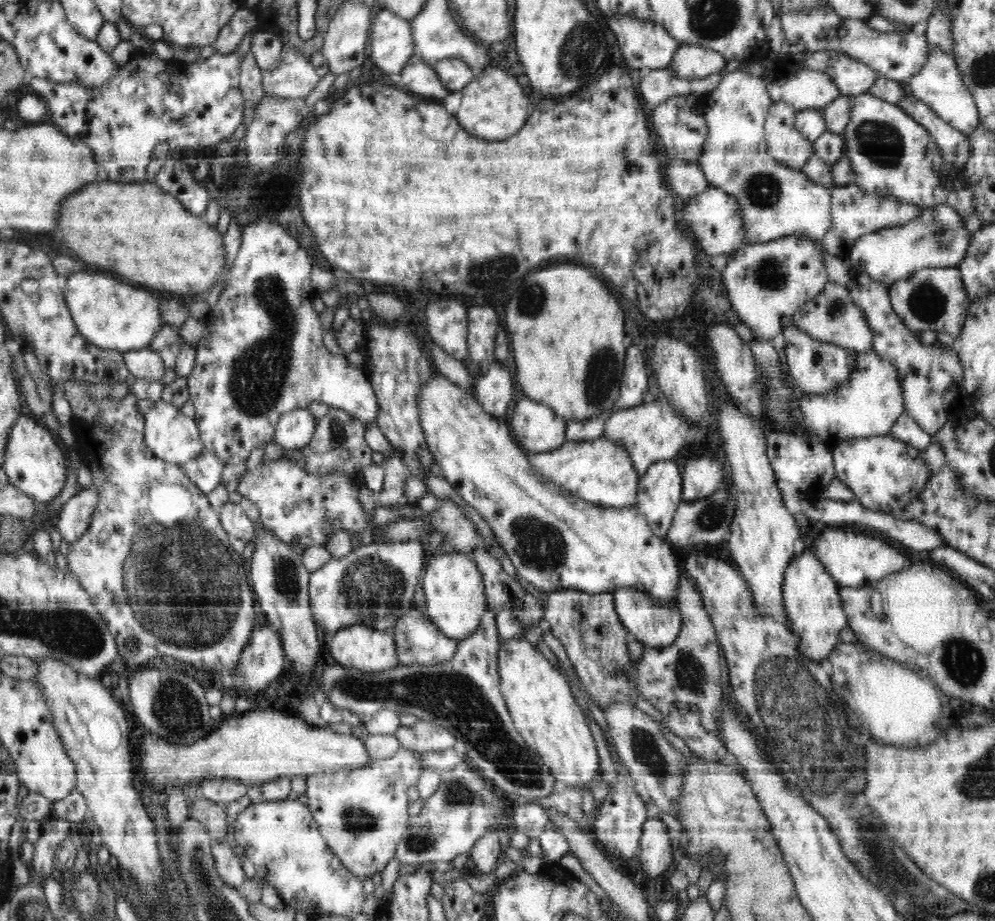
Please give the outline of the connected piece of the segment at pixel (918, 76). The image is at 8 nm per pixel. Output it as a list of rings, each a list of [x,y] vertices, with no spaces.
[[[932,45],[926,64],[922,70],[909,78],[905,83],[909,94],[926,103],[945,122],[948,122],[959,132],[970,136],[979,124],[979,111],[975,106],[974,97],[970,96],[964,84],[962,75],[958,72],[958,65],[952,54],[946,54],[941,48]]]

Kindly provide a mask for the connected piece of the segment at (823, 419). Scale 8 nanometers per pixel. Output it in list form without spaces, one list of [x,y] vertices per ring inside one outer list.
[[[872,351],[856,354],[846,384],[826,395],[800,395],[798,404],[802,425],[831,451],[844,439],[888,435],[904,411],[898,369]]]

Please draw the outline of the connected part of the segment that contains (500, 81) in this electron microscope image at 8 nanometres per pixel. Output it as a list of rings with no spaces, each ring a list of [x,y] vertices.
[[[489,66],[481,72],[478,72],[476,78],[461,90],[461,94],[461,106],[458,112],[456,112],[455,118],[463,130],[467,130],[467,134],[471,137],[478,138],[479,141],[505,141],[506,138],[513,137],[514,134],[517,134],[526,125],[532,111],[530,100],[524,94],[524,90],[520,82],[518,82],[518,79],[516,79],[516,76],[500,68]]]

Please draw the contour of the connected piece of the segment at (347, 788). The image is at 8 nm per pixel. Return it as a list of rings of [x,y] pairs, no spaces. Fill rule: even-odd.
[[[400,747],[394,756],[387,759],[374,760],[370,765],[352,770],[338,770],[322,772],[306,776],[308,796],[307,806],[313,814],[313,820],[319,827],[327,848],[342,865],[354,874],[360,882],[372,878],[376,873],[382,874],[385,866],[395,855],[397,844],[404,837],[404,832],[409,828],[408,790],[416,787],[416,782],[425,768],[416,751]]]

